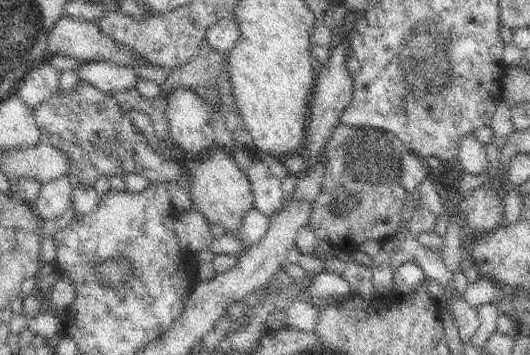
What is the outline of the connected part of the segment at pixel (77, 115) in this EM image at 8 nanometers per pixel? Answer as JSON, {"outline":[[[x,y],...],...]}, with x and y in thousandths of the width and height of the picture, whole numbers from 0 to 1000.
{"outline":[[[151,234],[151,245],[134,265],[111,265],[96,273],[89,290],[60,313],[70,363],[75,375],[75,403],[92,406],[130,437],[136,487],[151,504],[153,524],[179,527],[179,515],[191,499],[236,499],[243,487],[266,493],[274,510],[289,515],[336,515],[342,504],[343,468],[323,462],[319,451],[306,451],[289,428],[260,375],[253,375],[255,358],[234,327],[236,310],[206,265],[192,262],[183,251]]]}

